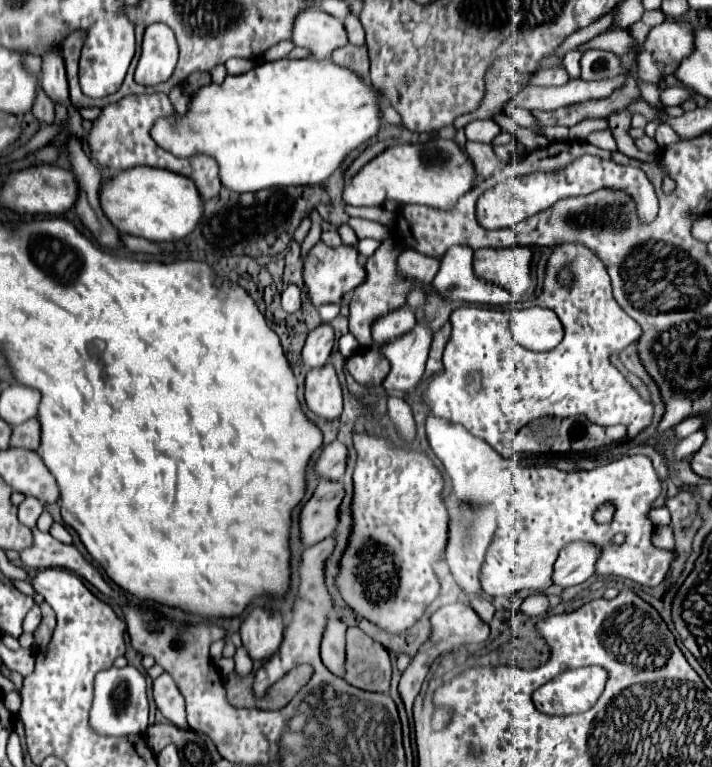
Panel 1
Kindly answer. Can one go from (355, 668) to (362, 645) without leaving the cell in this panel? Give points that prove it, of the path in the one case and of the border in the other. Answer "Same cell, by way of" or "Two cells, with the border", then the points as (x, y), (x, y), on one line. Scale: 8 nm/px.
Same cell, by way of (359, 657)

